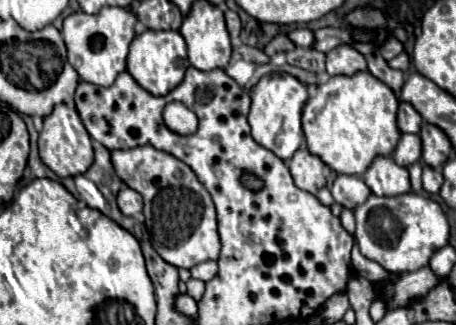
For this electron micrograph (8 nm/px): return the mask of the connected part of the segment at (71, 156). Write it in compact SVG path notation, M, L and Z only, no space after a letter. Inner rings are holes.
M64 103L56 105L54 111L44 117L44 129L38 139L38 149L42 161L58 175L58 177L74 177L80 173L86 173L88 167L94 161L94 151L92 151L92 139L88 131L84 129L84 123L74 107L68 107Z

